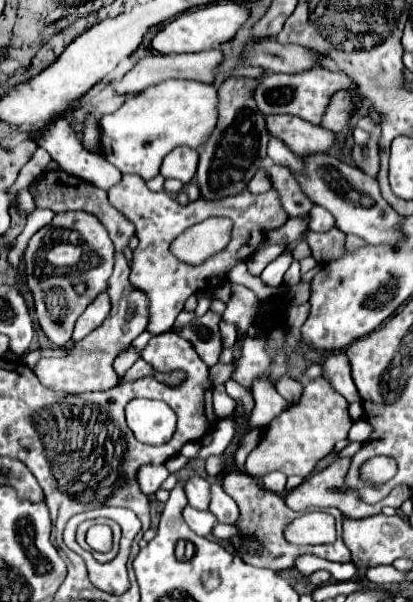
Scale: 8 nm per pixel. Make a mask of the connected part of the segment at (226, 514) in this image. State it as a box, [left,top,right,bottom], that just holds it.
[209,481,239,523]

